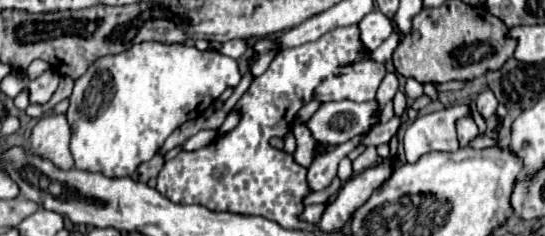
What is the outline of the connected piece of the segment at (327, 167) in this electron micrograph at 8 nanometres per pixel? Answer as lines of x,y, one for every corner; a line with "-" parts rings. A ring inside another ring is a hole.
355,136
355,140
347,140
347,142
339,144
329,154
317,156
313,160
313,164
309,166
309,174
307,174
311,190
325,190
331,184
331,180
337,176
337,164
339,164
339,160
345,158
355,146
359,146
363,138
365,136

